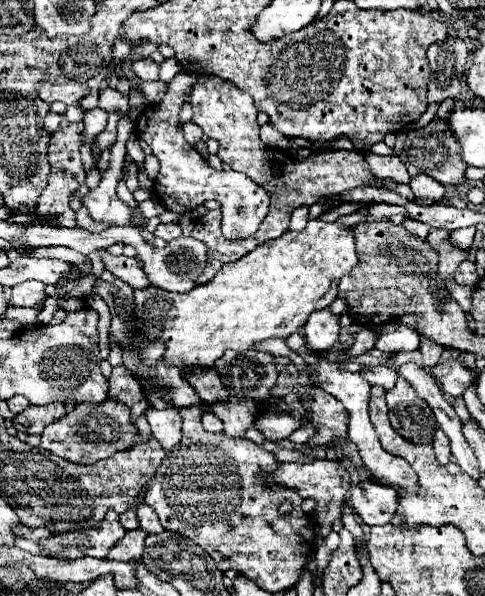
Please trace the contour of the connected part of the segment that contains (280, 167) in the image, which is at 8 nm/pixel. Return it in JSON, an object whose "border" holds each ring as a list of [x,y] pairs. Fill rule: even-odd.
{"border":[[[202,75],[198,79],[198,83],[194,85],[194,89],[190,93],[190,105],[194,111],[192,121],[196,125],[200,125],[208,137],[212,137],[220,143],[220,149],[216,153],[218,159],[222,163],[228,163],[234,171],[246,173],[254,183],[258,183],[262,189],[266,189],[272,195],[270,211],[264,217],[258,233],[254,233],[252,237],[238,239],[238,241],[226,239],[220,231],[222,213],[218,209],[206,211],[196,221],[196,225],[192,229],[192,237],[202,241],[208,249],[208,255],[206,255],[208,267],[206,267],[206,271],[202,271],[196,285],[210,281],[210,277],[214,277],[222,269],[224,263],[238,261],[240,257],[250,253],[256,245],[260,245],[268,239],[278,238],[286,232],[290,223],[290,215],[296,207],[314,205],[322,197],[340,195],[354,187],[374,185],[374,183],[380,185],[380,179],[372,175],[364,155],[358,151],[328,151],[328,153],[314,153],[304,159],[296,159],[292,153],[288,153],[284,149],[266,147],[260,141],[260,125],[256,121],[258,109],[256,109],[252,97],[248,93],[240,91],[234,83],[222,81],[216,75]]]}

